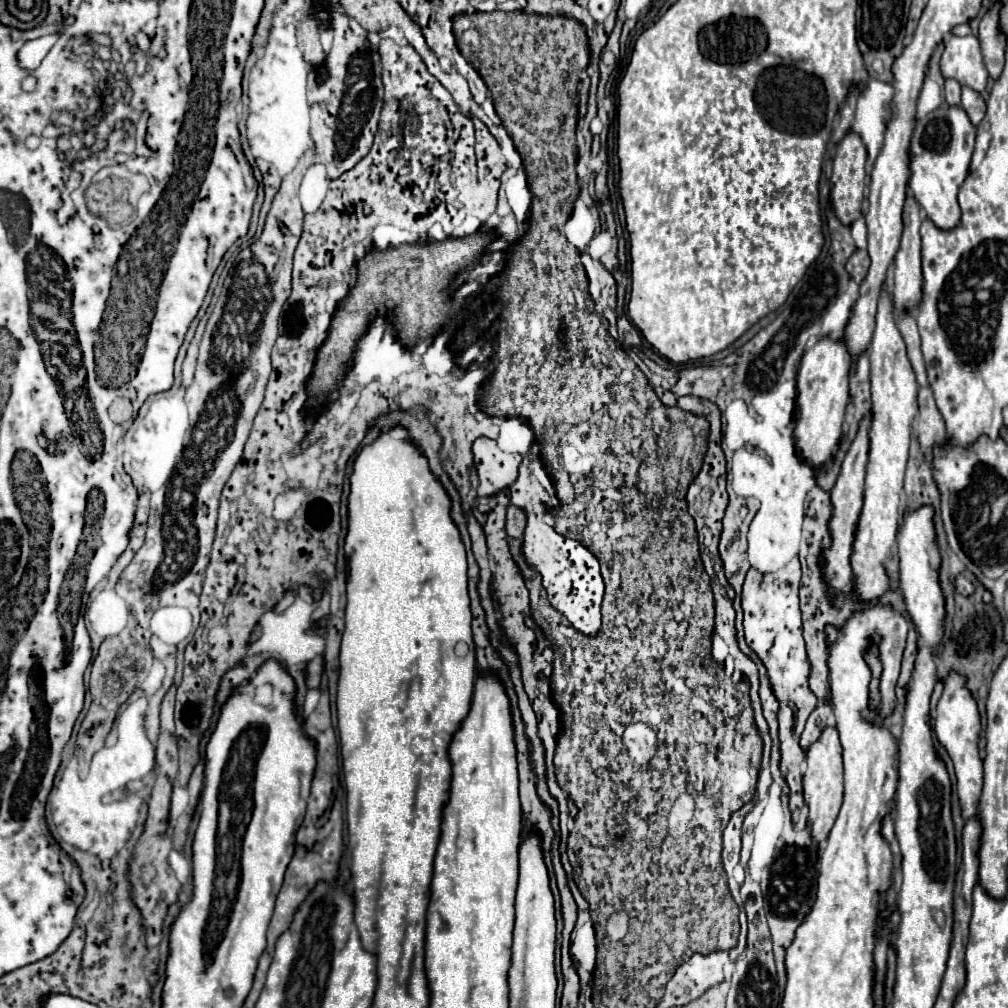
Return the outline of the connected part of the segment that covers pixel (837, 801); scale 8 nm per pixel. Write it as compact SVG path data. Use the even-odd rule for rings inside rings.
M829 726L823 730L821 738L813 742L807 750L807 770L803 774L803 794L805 802L809 806L809 828L813 838L821 844L839 812L839 806L843 802L843 758L841 758L841 742L837 728Z

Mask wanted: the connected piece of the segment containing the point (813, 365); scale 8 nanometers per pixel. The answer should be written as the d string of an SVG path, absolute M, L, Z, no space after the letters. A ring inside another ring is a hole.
M827 336L819 338L817 344L805 352L799 366L797 374L799 416L795 422L795 442L801 456L817 468L831 458L833 448L841 440L841 426L849 400L849 368L851 354L847 346L841 340L831 340Z

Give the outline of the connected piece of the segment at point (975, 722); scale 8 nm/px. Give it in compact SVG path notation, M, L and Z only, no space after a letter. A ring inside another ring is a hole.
M949 674L945 682L943 696L937 704L937 716L935 716L935 734L939 744L947 750L949 758L955 766L957 776L957 796L961 806L961 816L971 818L975 814L975 800L979 800L979 788L983 784L983 762L977 752L977 740L979 740L981 720L977 704L971 696L971 692L965 688L965 678L959 674Z

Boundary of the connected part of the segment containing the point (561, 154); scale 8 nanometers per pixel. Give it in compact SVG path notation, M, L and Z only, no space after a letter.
M475 12L453 18L453 34L461 54L485 80L497 116L523 158L529 188L533 192L531 216L571 216L579 196L577 182L577 84L579 72L589 64L589 44L581 22L565 16L539 16L523 12Z

